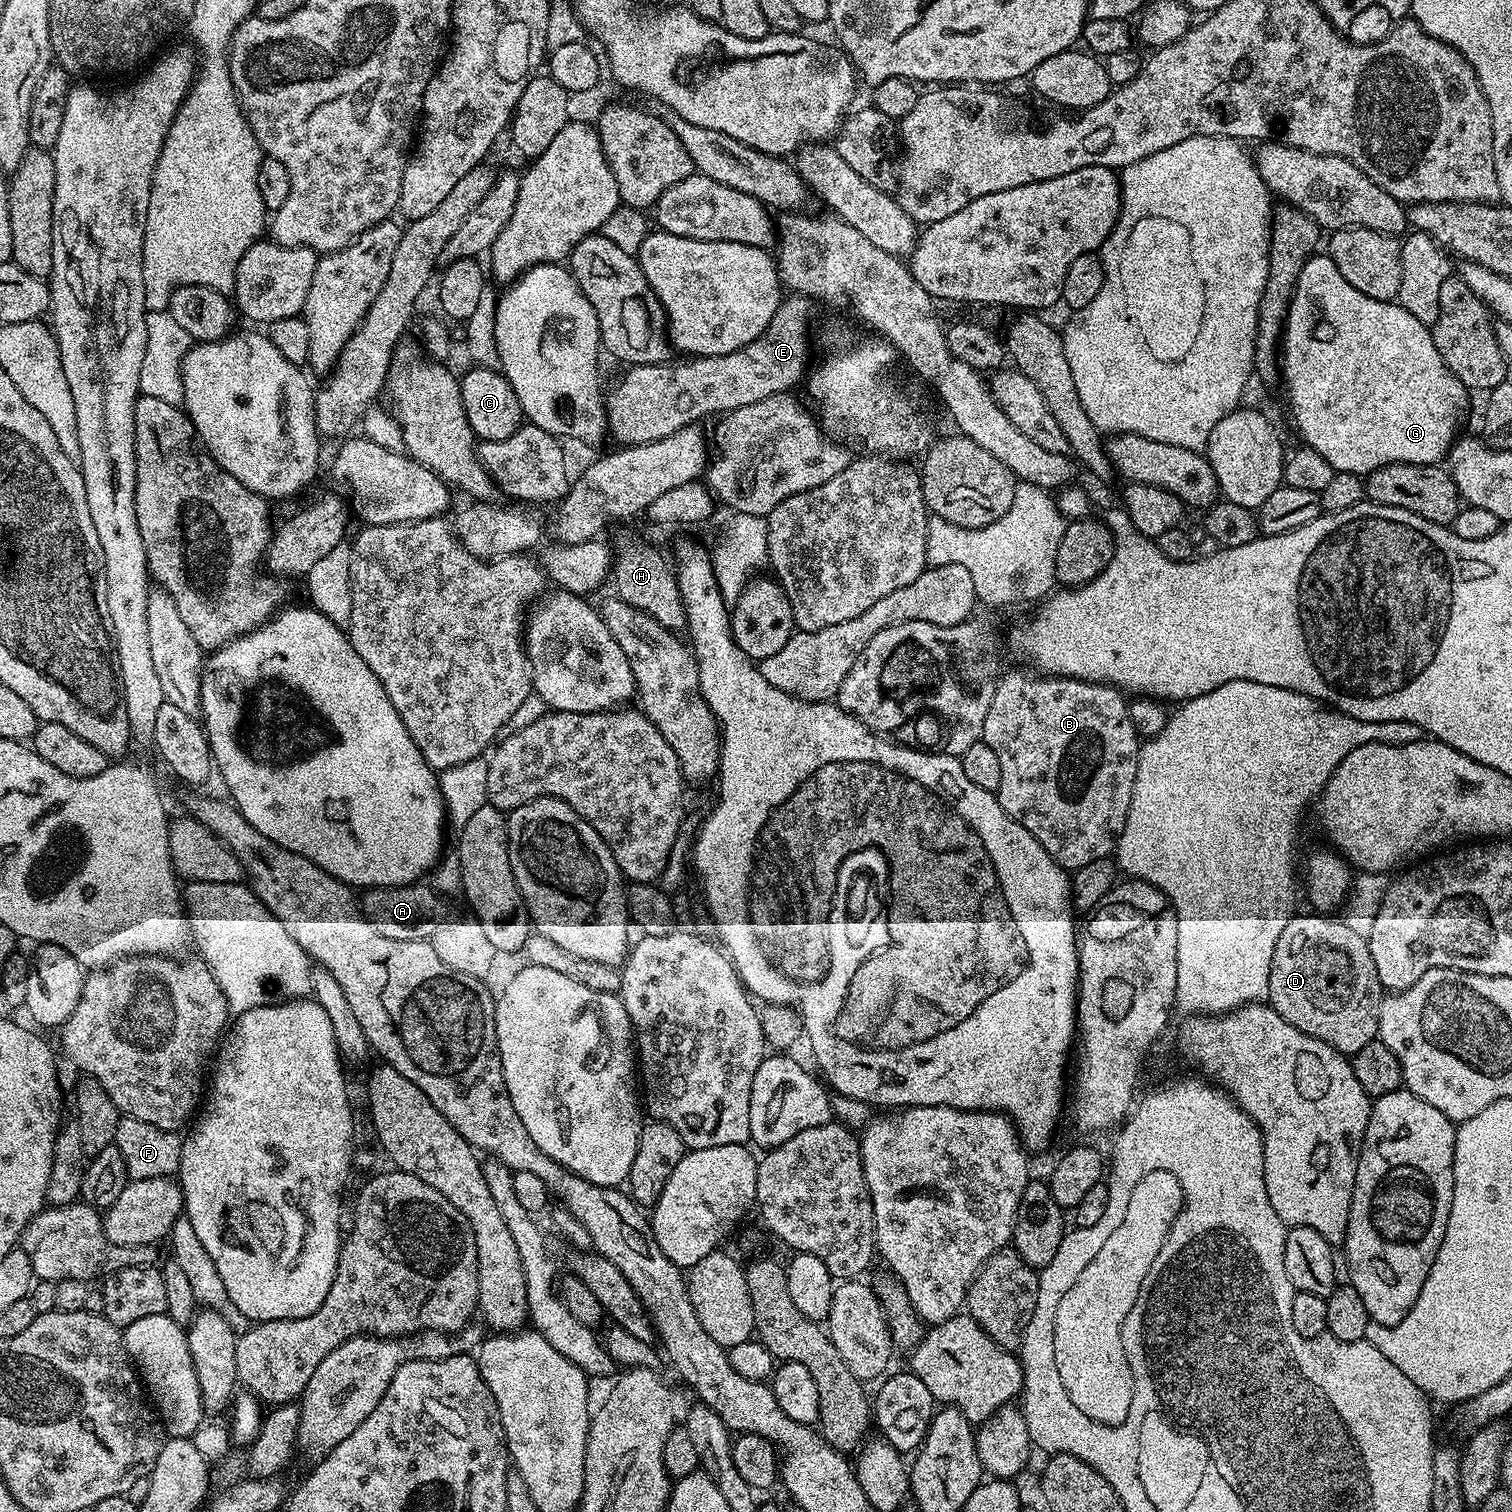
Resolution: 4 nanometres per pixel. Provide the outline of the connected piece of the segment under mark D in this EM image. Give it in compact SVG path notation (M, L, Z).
M1311 914L1312 916L1289 915L1286 926L1282 929L1282 934L1278 938L1278 946L1274 946L1274 958L1270 958L1270 986L1266 997L1267 1003L1271 1004L1274 1011L1279 1016L1286 1018L1290 1026L1305 1032L1310 1038L1318 1038L1326 1042L1334 1050L1338 1050L1343 1055L1351 1058L1362 1046L1366 1046L1371 1040L1378 1036L1378 1014L1380 1013L1380 1001L1382 999L1382 989L1378 970L1374 966L1374 958L1370 958L1370 946L1363 935L1360 936L1351 928L1351 923L1343 924L1340 920L1331 920L1333 917L1328 914Z

